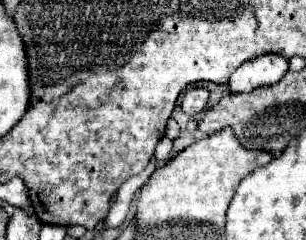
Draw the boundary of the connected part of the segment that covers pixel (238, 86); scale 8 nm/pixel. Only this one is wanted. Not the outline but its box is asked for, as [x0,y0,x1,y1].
[230,52,288,92]

